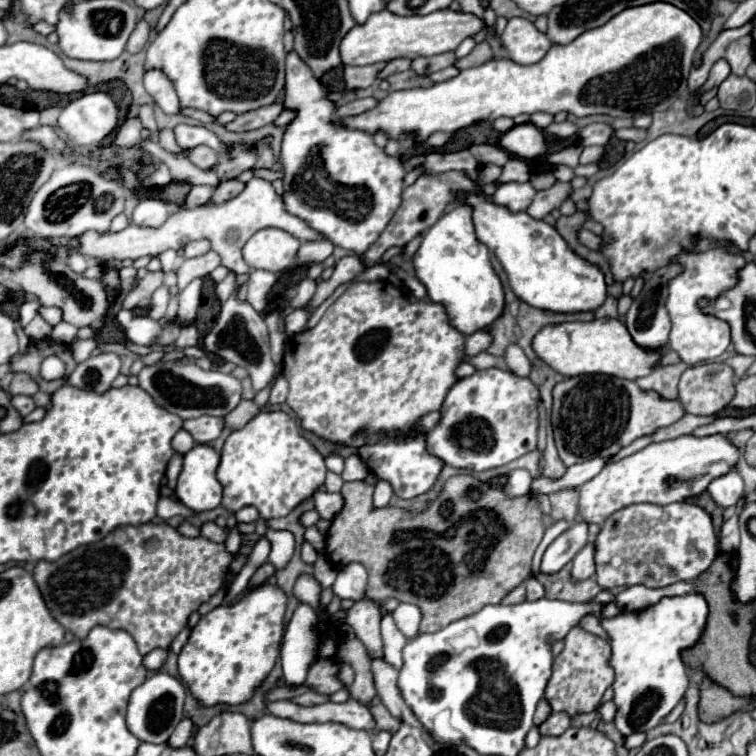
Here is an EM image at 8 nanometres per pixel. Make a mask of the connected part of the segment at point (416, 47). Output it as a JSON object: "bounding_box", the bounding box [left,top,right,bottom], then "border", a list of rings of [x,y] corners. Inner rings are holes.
{"bounding_box":[341,10,487,66],"border":[[[383,10],[379,14],[371,14],[367,24],[355,26],[347,38],[341,42],[341,60],[345,66],[365,66],[365,64],[377,64],[377,62],[389,62],[395,58],[419,58],[419,56],[435,56],[443,52],[457,50],[457,46],[479,32],[487,28],[485,20],[463,12],[463,10],[437,10],[425,16],[397,16],[389,10]]]}

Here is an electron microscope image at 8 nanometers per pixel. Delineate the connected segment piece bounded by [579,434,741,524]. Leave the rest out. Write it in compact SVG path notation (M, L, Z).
M685 434L673 440L649 444L643 450L607 464L595 478L579 488L579 512L587 524L603 524L607 516L629 504L649 502L657 506L685 502L707 490L707 486L737 468L741 450L731 442L729 434L713 434L697 438Z

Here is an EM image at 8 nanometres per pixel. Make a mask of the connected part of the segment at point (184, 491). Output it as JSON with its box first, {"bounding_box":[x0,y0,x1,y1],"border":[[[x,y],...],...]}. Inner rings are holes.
{"bounding_box":[175,444,221,512],"border":[[[197,444],[183,456],[183,470],[177,480],[175,496],[195,512],[213,510],[221,504],[221,484],[215,476],[219,452],[211,446]]]}

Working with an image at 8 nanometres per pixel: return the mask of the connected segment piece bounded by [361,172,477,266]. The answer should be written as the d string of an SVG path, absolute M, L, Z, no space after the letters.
M443 172L443 174L433 174L433 176L423 176L419 178L413 186L407 186L403 190L403 202L401 208L395 212L395 218L391 218L391 222L387 224L387 228L381 232L381 236L377 238L377 242L373 242L367 252L363 254L361 262L363 266L375 266L381 256L391 248L391 246L405 246L411 238L415 238L417 234L429 230L439 216L445 212L447 204L451 204L453 200L453 192L461 192L461 190L475 190L477 186L463 174L463 172Z

